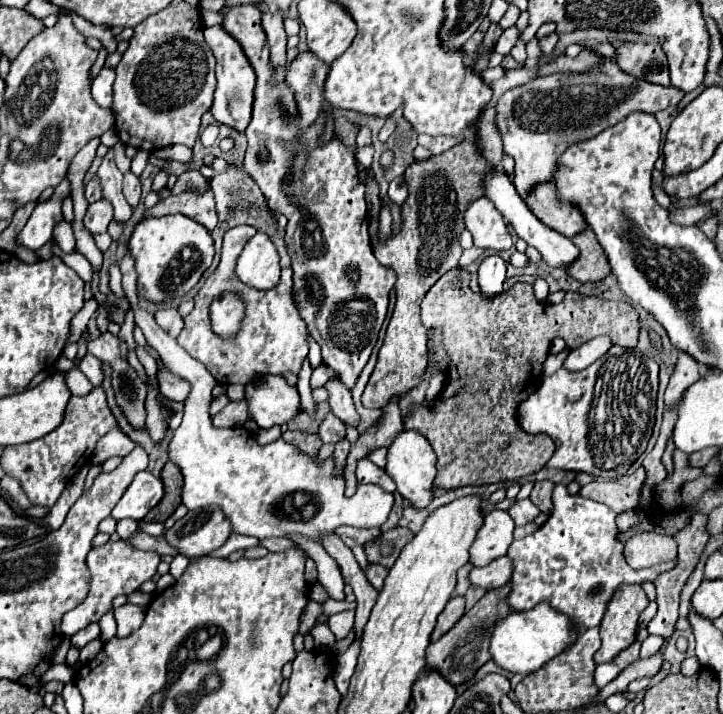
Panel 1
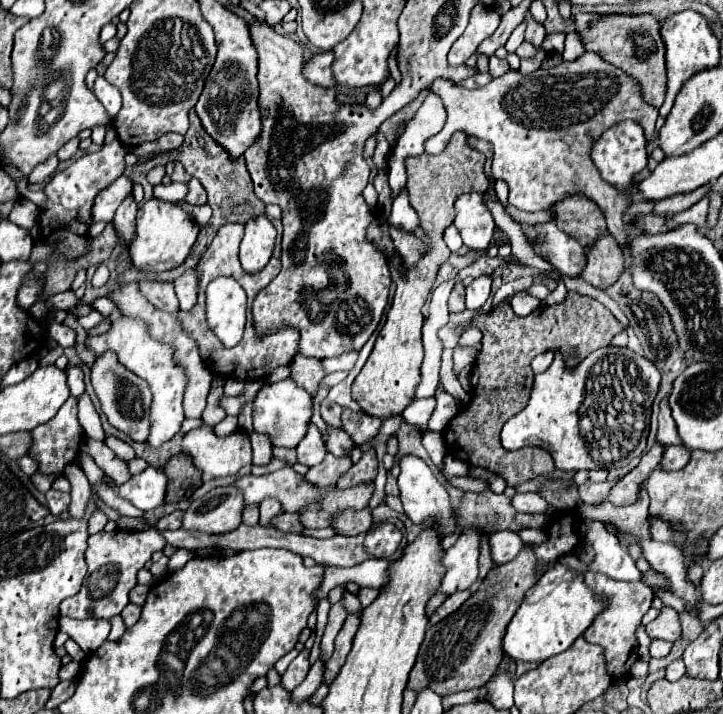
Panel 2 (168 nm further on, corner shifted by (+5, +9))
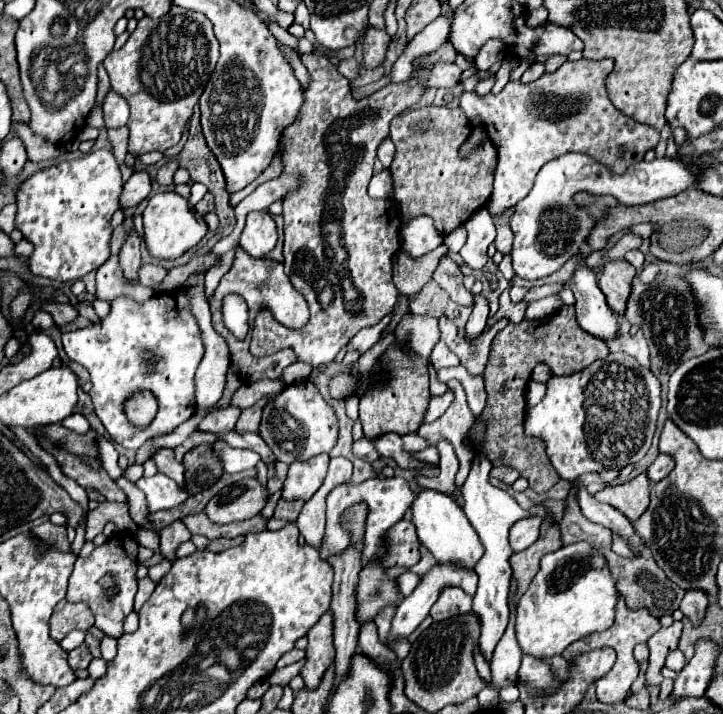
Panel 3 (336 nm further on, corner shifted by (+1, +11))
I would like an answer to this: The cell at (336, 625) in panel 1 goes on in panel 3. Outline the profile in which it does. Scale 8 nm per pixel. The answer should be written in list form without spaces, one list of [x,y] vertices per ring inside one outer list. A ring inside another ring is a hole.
[[[326,612],[306,634],[306,664],[300,670],[306,690],[316,690],[324,678],[324,672],[334,660],[332,644],[332,614]]]

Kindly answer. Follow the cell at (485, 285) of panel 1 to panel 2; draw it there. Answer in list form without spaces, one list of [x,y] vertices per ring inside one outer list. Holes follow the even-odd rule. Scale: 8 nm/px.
[[[482,274],[482,276],[474,278],[472,284],[466,288],[466,308],[468,310],[480,310],[490,296],[490,288],[492,288],[492,276],[490,274]]]

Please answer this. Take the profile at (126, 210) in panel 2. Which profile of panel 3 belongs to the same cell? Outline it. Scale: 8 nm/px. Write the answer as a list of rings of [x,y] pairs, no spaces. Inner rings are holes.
[[[126,218],[122,224],[130,228],[130,234],[128,234],[126,244],[120,250],[120,266],[122,266],[124,278],[128,282],[136,284],[138,282],[138,268],[140,268],[140,244],[142,244],[142,238],[138,238],[134,234],[134,230],[132,230],[132,218]]]

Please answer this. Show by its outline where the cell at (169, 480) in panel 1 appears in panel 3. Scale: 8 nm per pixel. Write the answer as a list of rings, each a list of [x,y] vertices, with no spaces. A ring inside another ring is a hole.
[[[200,444],[184,456],[186,468],[186,492],[196,494],[220,480],[224,474],[222,462],[214,454],[212,444]]]

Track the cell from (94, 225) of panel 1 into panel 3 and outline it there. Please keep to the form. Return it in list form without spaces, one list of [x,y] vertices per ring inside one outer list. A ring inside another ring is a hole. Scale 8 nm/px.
[[[134,172],[130,180],[124,184],[122,196],[120,196],[120,206],[122,208],[132,208],[138,206],[144,198],[150,194],[150,176],[148,172]]]

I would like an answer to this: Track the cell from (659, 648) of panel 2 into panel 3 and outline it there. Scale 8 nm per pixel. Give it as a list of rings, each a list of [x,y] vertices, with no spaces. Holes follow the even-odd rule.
[[[672,650],[668,654],[668,658],[666,658],[666,668],[674,670],[674,672],[680,672],[684,668],[684,664],[686,664],[686,658],[684,658],[684,654],[680,650]]]

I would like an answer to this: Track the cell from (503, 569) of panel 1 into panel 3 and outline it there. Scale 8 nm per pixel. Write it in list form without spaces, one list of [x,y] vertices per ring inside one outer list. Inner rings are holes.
[[[528,516],[516,522],[510,530],[510,546],[514,552],[526,550],[534,540],[538,540],[540,534],[540,524],[544,522],[542,516]]]

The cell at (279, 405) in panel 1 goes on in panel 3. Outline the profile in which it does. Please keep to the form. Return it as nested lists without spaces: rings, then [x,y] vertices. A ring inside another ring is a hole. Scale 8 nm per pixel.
[[[306,380],[290,384],[276,400],[266,404],[260,436],[272,448],[276,458],[290,466],[294,462],[308,462],[318,454],[330,454],[338,440],[338,420],[334,408],[320,396],[318,388]]]

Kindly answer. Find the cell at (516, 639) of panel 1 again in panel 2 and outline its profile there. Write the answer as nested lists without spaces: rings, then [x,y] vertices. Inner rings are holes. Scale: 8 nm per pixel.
[[[556,564],[526,592],[526,598],[506,628],[502,648],[514,660],[544,662],[546,658],[570,648],[602,612],[604,604],[606,602],[594,598],[580,574],[564,564]]]

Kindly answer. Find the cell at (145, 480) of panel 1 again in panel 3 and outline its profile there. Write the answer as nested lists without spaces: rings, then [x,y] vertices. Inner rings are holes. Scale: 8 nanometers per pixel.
[[[158,472],[152,478],[140,478],[136,486],[146,494],[150,512],[174,508],[188,498],[188,494],[172,478],[168,478],[162,472]]]

